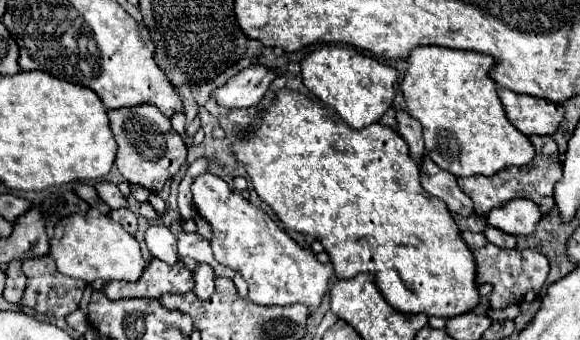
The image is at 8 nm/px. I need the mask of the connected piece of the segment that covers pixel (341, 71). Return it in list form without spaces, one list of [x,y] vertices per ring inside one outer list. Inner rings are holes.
[[[325,45],[315,49],[301,61],[301,73],[305,87],[325,105],[333,107],[353,129],[363,129],[379,121],[397,95],[397,71],[351,47]]]

